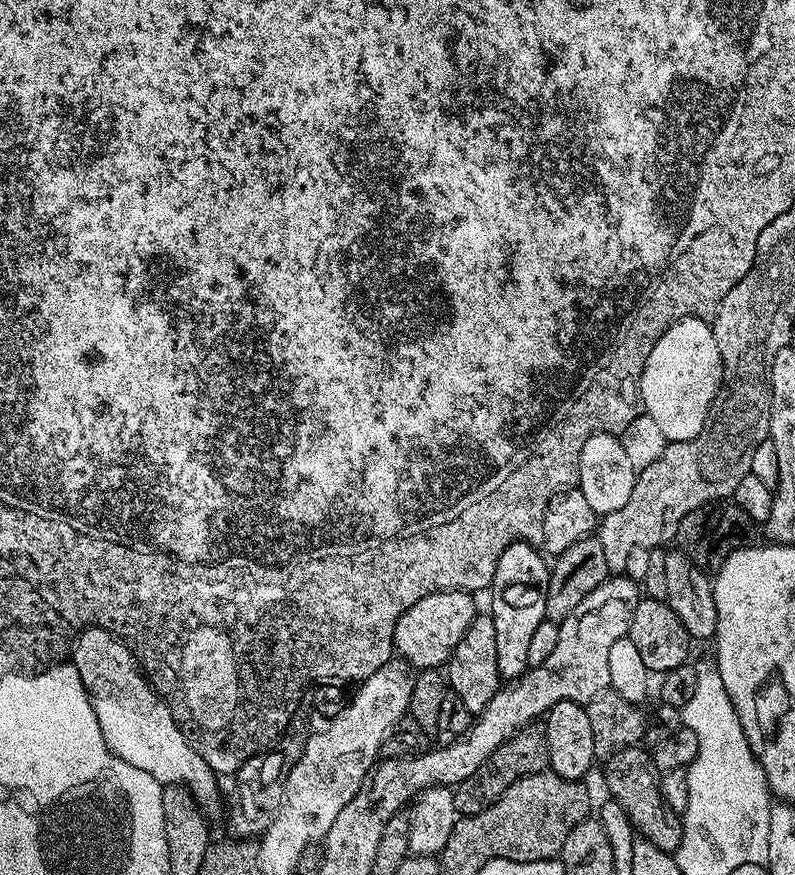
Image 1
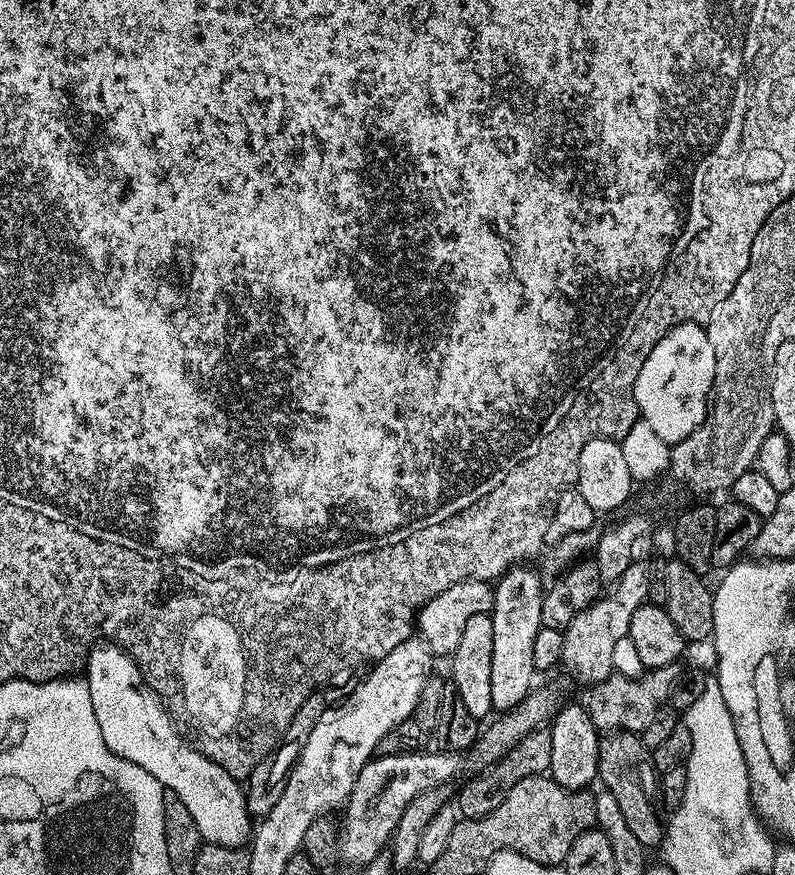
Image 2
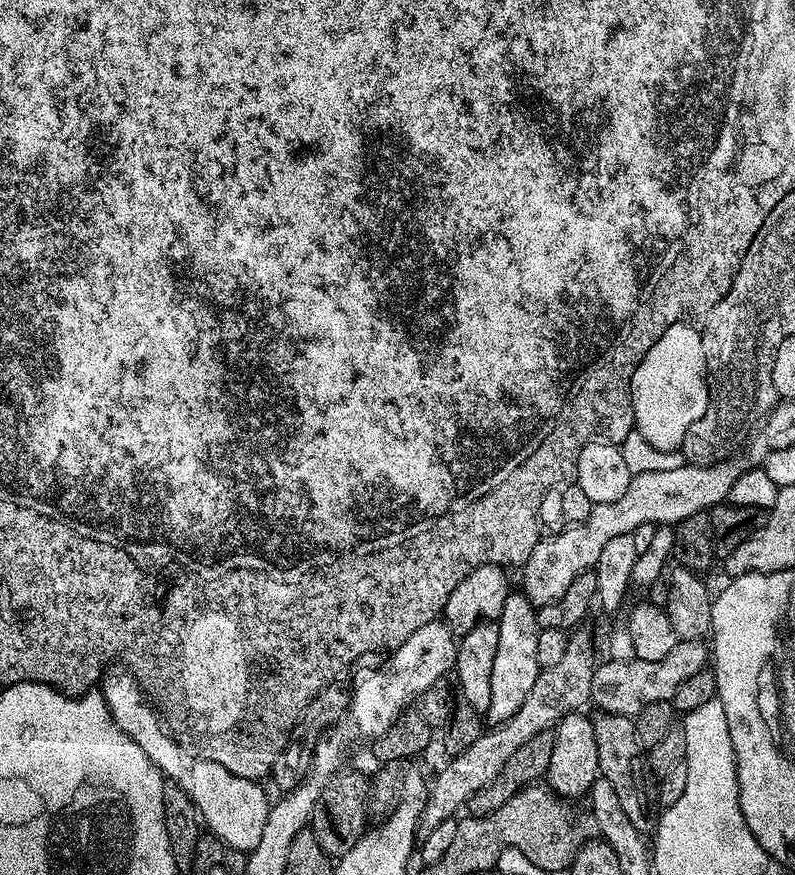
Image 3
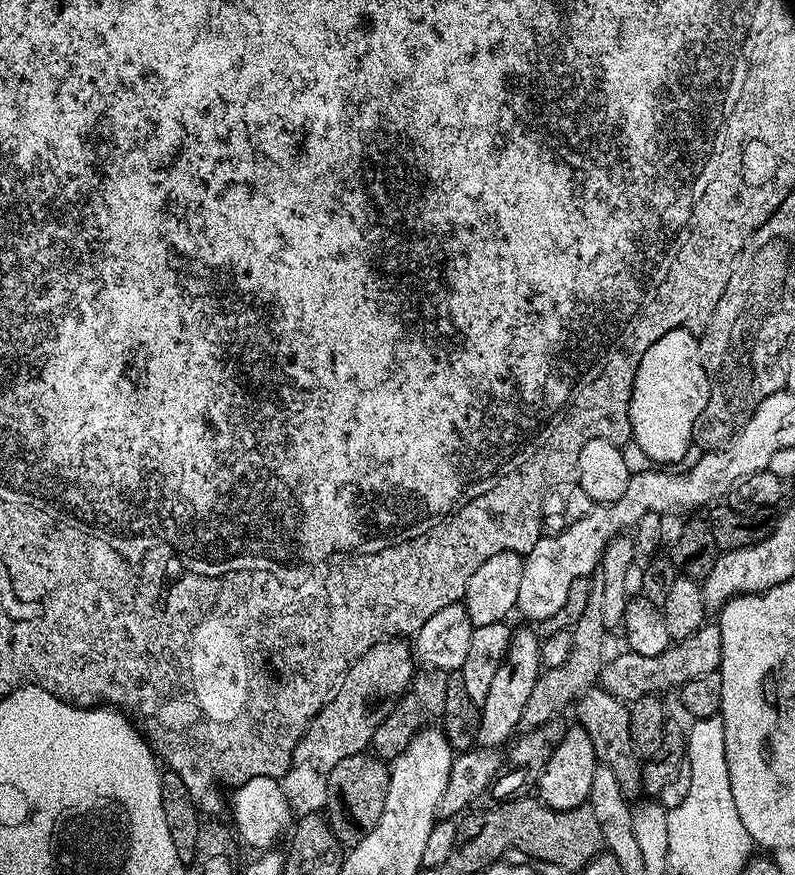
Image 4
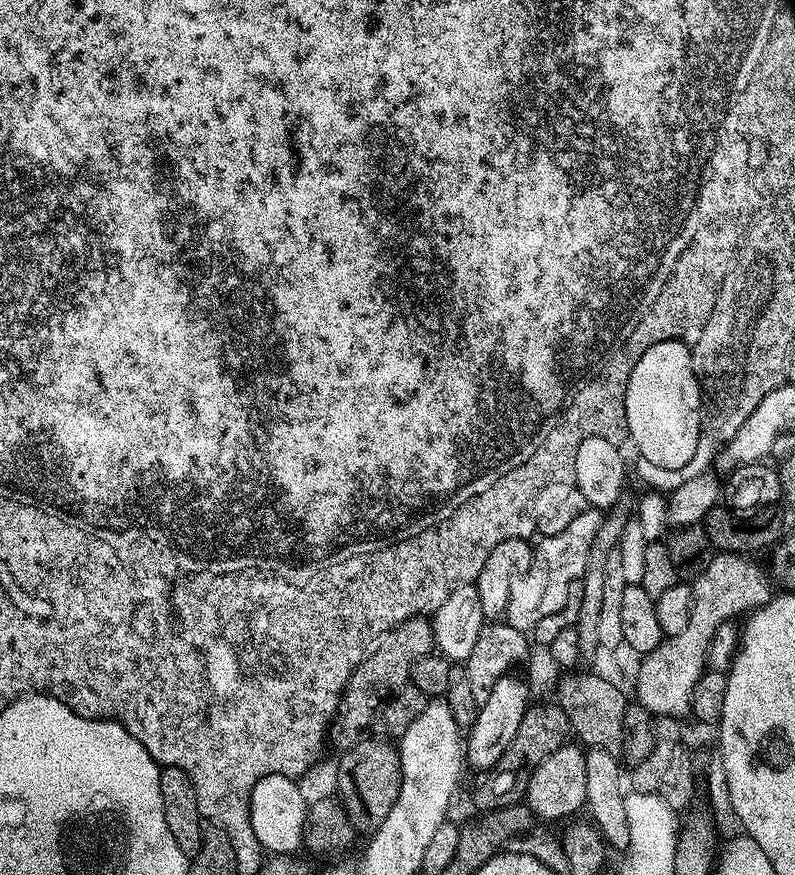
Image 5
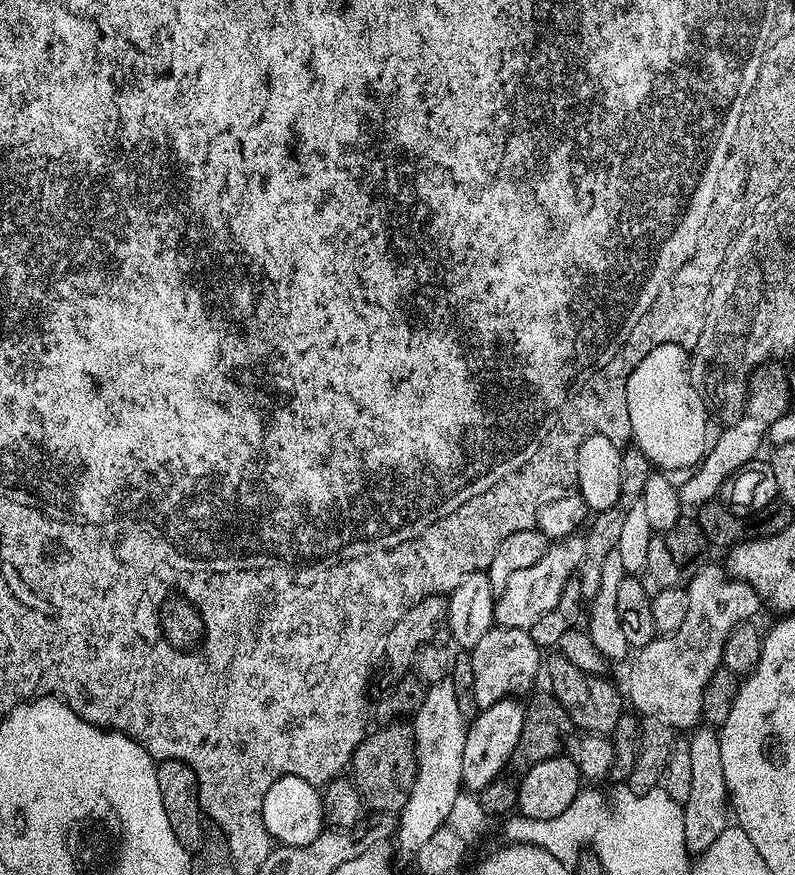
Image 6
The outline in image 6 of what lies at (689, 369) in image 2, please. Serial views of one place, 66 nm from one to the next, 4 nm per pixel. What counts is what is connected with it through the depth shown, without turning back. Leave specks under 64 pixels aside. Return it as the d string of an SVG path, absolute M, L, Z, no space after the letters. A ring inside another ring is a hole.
M663 344L652 348L650 354L638 362L626 386L626 406L630 410L635 447L652 466L665 473L680 468L694 469L704 459L704 444L710 432L706 400L701 389L692 385L687 354L689 356L682 344Z

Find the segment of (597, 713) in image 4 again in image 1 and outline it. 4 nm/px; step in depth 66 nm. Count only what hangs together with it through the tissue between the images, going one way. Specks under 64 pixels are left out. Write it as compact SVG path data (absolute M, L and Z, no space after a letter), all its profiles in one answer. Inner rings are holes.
M643 747L623 748L616 752L603 765L604 784L608 787L607 795L626 810L626 818L630 818L633 829L638 833L639 839L654 842L658 850L675 854L682 842L684 825L681 817L670 815L666 802L660 793L660 773L652 761L651 751Z

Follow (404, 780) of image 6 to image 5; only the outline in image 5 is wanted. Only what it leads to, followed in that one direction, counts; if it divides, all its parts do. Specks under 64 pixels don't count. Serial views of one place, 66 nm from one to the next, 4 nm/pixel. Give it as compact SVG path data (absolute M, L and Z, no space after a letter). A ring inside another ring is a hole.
M365 737L341 756L336 777L336 790L355 829L374 830L381 824L400 793L401 762L399 749L388 740Z

